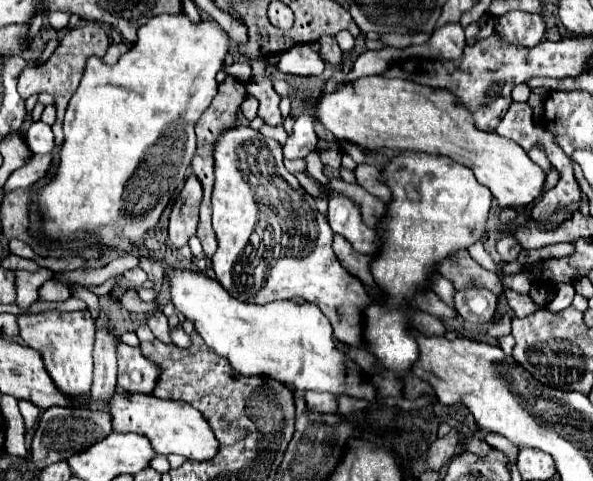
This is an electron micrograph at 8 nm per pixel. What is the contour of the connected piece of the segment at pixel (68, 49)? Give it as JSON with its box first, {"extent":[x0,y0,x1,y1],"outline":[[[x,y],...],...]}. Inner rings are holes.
{"extent":[18,23,110,147],"outline":[[[84,23],[80,27],[74,27],[74,29],[68,29],[66,35],[62,37],[58,49],[50,55],[50,59],[40,65],[40,67],[26,67],[20,75],[20,81],[18,81],[18,93],[22,95],[22,99],[28,99],[30,95],[38,95],[38,93],[48,93],[54,97],[54,107],[56,107],[56,123],[52,125],[52,131],[54,131],[54,137],[56,137],[56,147],[60,147],[60,143],[64,141],[64,135],[62,135],[62,119],[64,119],[64,111],[68,107],[68,101],[72,97],[72,93],[76,91],[80,79],[82,79],[82,73],[84,73],[84,67],[86,67],[86,61],[88,57],[92,55],[98,55],[98,57],[104,57],[106,49],[110,47],[110,39],[108,39],[108,33],[96,25],[96,23]]]}

